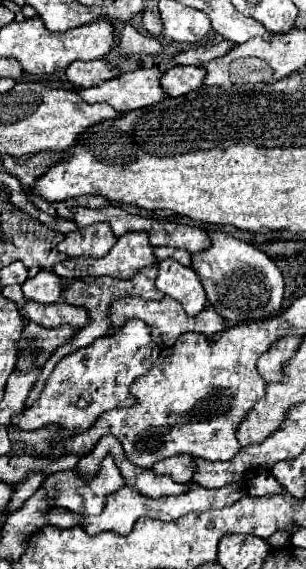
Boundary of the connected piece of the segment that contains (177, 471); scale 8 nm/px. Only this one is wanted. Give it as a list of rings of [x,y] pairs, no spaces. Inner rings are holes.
[[[187,454],[175,455],[169,457],[169,459],[161,459],[161,461],[155,463],[152,469],[157,474],[169,475],[171,479],[187,483],[187,481],[192,480],[191,478],[195,472],[193,459]]]

